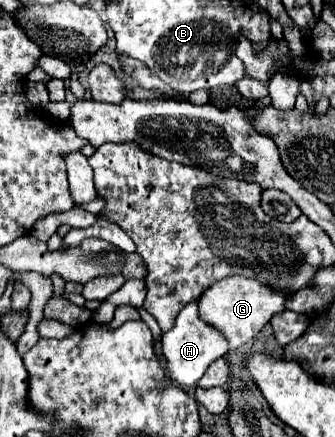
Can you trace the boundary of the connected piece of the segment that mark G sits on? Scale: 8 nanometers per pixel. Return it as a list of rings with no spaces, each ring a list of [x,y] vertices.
[[[235,275],[235,277],[221,279],[213,287],[209,287],[199,297],[197,305],[199,305],[199,317],[211,327],[215,327],[219,333],[223,333],[229,343],[229,351],[233,351],[245,345],[247,341],[251,341],[269,323],[269,319],[275,313],[285,309],[283,301],[285,301],[283,293],[277,293],[271,287],[263,287],[261,283],[255,283],[255,279]]]

